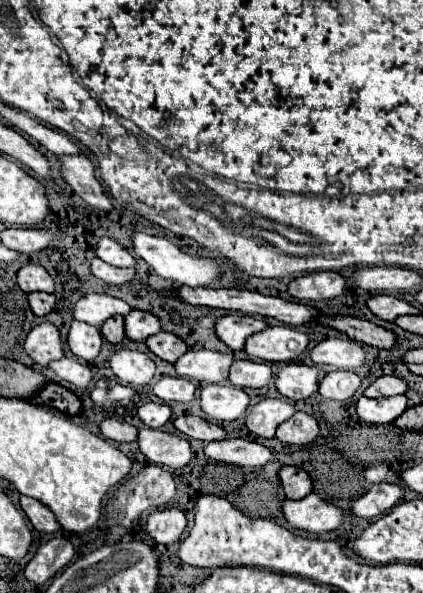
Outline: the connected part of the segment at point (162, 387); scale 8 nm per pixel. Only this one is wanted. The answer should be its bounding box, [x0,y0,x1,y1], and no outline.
[154,376,196,402]

